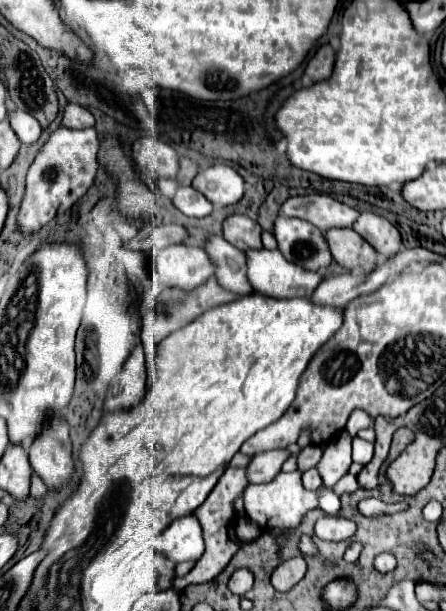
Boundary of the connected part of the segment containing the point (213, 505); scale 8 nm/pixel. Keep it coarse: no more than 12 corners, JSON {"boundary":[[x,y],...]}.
{"boundary":[[226,469],[206,503],[194,511],[206,551],[182,591],[212,581],[242,543],[232,503],[246,487],[244,469]]}

